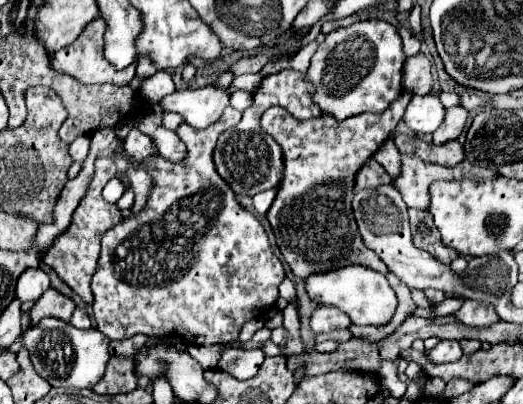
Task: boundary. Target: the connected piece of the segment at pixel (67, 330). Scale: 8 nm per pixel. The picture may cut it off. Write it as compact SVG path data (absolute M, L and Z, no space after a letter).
M44 318L40 324L30 324L28 330L22 332L20 344L30 352L36 372L56 388L92 388L104 376L110 358L110 340L100 330L78 330L72 328L70 322L56 318Z

